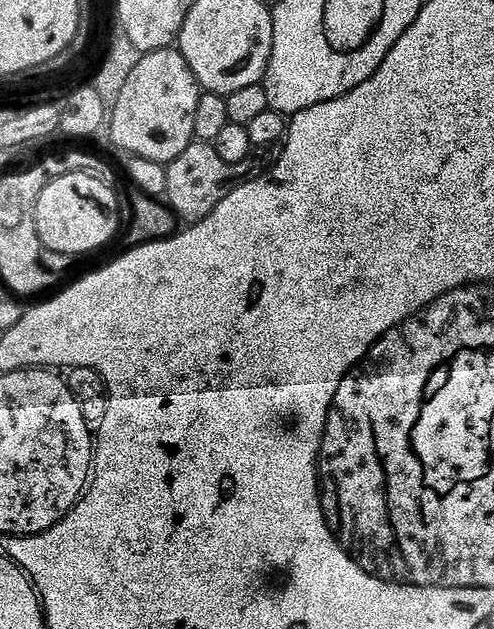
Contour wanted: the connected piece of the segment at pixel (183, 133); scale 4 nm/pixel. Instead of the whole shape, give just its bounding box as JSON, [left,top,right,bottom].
[107,48,202,166]

